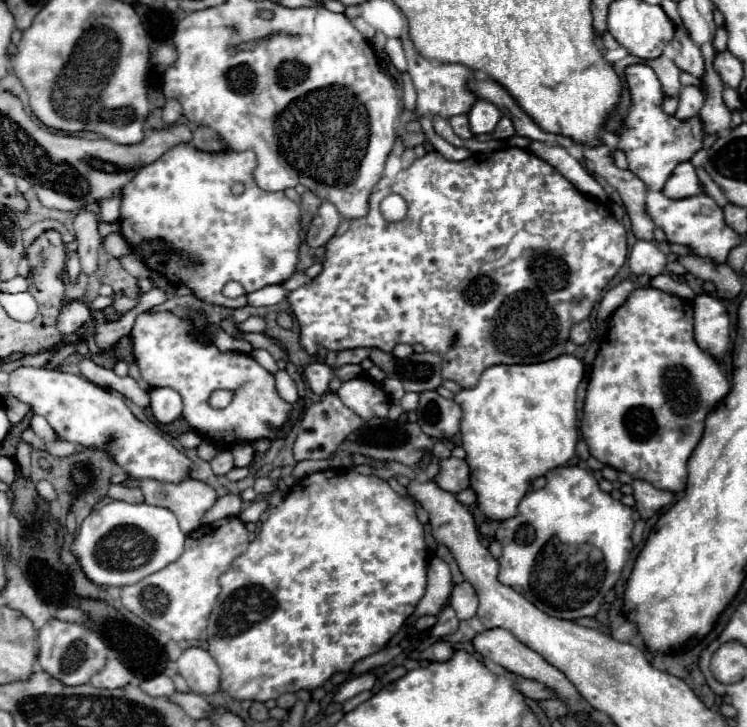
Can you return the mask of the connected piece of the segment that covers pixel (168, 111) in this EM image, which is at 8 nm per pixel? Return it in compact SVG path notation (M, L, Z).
M169 99L163 107L163 121L167 125L173 125L173 123L179 121L179 117L181 117L181 103L175 101L175 99Z

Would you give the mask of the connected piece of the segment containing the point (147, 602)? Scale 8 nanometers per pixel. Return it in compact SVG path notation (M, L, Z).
M239 517L221 519L209 527L209 533L189 535L183 555L165 569L141 579L135 585L121 587L121 603L125 609L141 617L145 623L161 633L167 633L173 641L193 641L207 637L207 617L219 595L217 579L235 557L245 553L249 545L249 533Z

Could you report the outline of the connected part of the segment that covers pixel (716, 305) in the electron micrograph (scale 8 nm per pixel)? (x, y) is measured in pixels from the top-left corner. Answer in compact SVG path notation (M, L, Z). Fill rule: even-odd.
M701 293L693 301L695 305L695 341L709 353L723 361L729 349L729 317L723 303L707 293Z

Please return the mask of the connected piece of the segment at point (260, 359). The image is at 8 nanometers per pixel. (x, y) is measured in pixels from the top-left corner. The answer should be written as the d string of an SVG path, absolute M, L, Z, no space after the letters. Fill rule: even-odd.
M253 349L251 355L253 355L253 359L255 359L259 365L263 365L267 371L277 373L277 363L275 363L275 359L269 355L267 349Z

